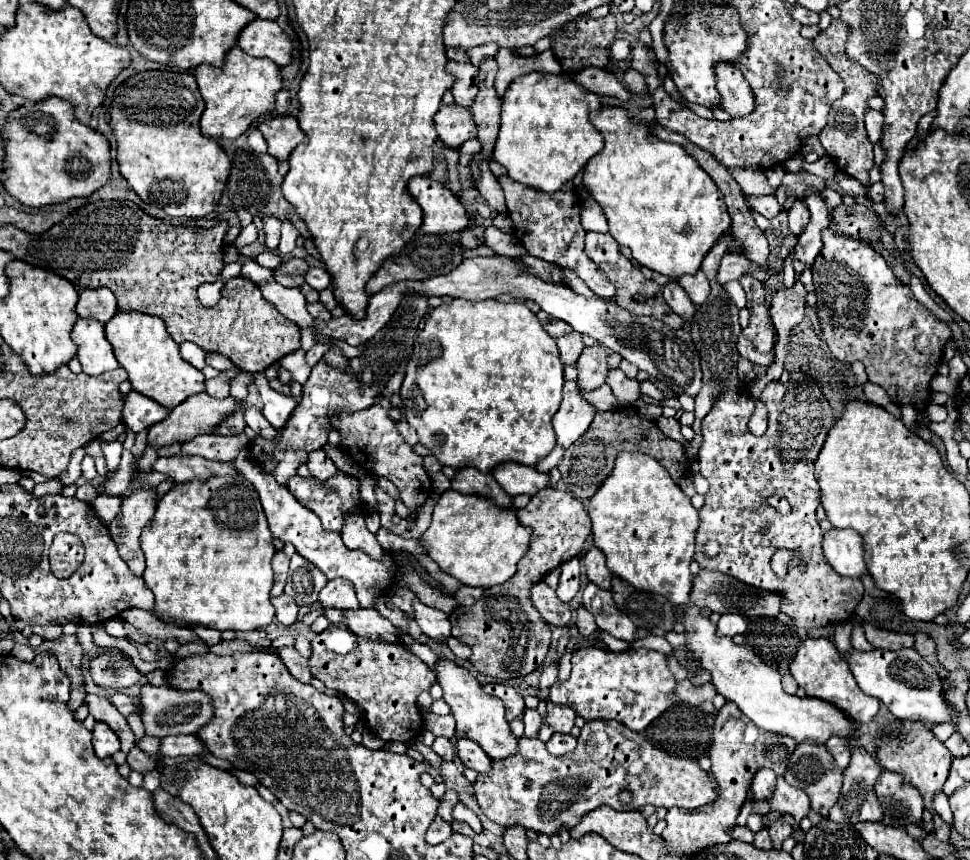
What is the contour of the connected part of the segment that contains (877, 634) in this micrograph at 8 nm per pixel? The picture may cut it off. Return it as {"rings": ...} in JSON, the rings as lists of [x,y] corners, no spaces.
{"rings":[[[863,624],[865,628],[865,638],[873,648],[881,650],[901,650],[901,648],[911,648],[913,646],[913,636],[911,634],[897,634],[897,632],[887,632],[881,628],[875,628],[871,624]]]}

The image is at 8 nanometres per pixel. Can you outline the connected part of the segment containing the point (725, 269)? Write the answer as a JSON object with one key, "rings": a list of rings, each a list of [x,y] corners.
{"rings":[[[789,234],[789,236],[785,238],[785,242],[783,242],[781,252],[777,254],[775,266],[767,266],[767,268],[757,266],[757,264],[753,264],[751,260],[743,258],[743,256],[739,256],[739,254],[725,254],[723,260],[721,260],[717,278],[721,278],[723,286],[725,286],[729,280],[739,280],[739,278],[745,276],[745,274],[757,278],[759,282],[767,282],[771,276],[775,276],[775,274],[779,274],[779,272],[783,270],[783,262],[785,262],[787,254],[791,252],[791,248],[795,248],[795,242],[797,242],[797,240],[799,240],[799,238],[795,238],[793,234]]]}

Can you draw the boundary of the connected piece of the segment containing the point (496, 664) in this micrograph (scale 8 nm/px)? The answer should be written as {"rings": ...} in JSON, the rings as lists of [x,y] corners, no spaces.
{"rings":[[[539,490],[525,508],[515,510],[517,520],[533,530],[529,550],[519,560],[517,572],[499,586],[485,590],[471,608],[457,606],[451,614],[451,636],[471,648],[469,662],[485,676],[499,680],[521,678],[537,670],[551,648],[551,628],[531,602],[531,588],[543,580],[553,568],[575,558],[591,534],[591,522],[583,504],[565,490]]]}

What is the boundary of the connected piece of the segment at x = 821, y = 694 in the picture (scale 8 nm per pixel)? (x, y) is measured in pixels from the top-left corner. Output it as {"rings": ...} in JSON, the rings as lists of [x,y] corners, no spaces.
{"rings":[[[807,638],[799,646],[797,656],[791,662],[789,670],[791,670],[791,676],[795,678],[795,682],[805,690],[807,696],[813,696],[813,698],[819,698],[819,700],[825,700],[825,702],[837,706],[855,724],[871,722],[879,710],[879,700],[861,692],[849,666],[845,666],[845,662],[841,662],[841,656],[837,654],[835,644],[829,642],[829,638],[815,638],[815,640]]]}

